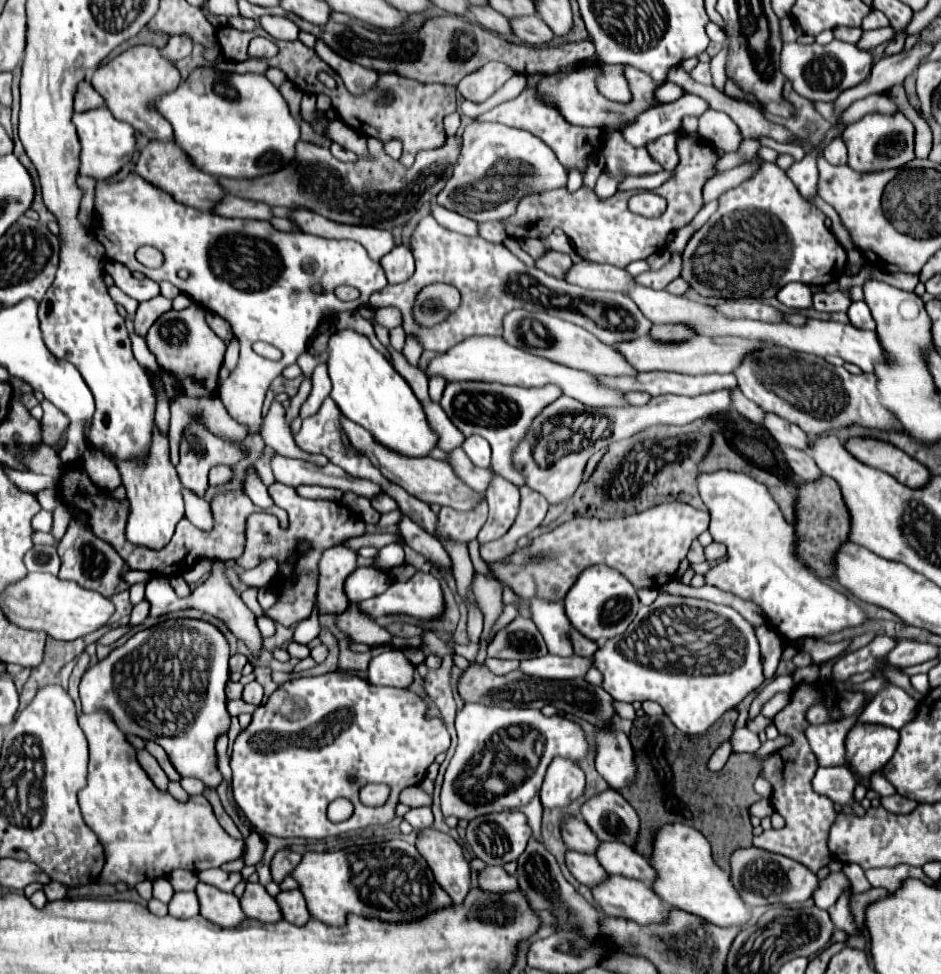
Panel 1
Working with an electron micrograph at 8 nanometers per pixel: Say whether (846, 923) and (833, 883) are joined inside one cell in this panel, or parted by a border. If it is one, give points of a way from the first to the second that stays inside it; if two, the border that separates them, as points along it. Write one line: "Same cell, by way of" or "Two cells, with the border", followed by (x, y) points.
Two cells, with the border (828, 911), (828, 908), (831, 908), (838, 901), (838, 898), (840, 898), (840, 896), (844, 894), (845, 891), (851, 891)

